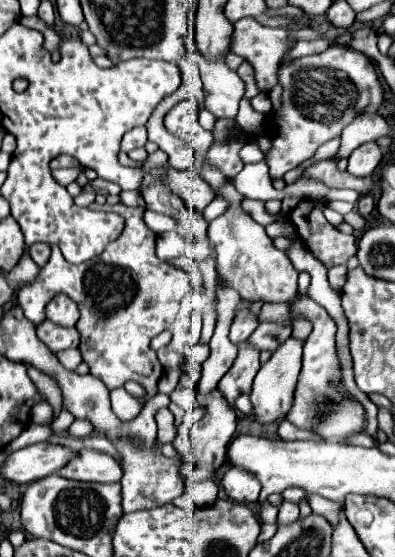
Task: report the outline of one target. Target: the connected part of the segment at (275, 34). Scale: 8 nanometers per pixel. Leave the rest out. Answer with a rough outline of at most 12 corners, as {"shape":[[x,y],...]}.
{"shape":[[234,23],[230,53],[254,67],[260,91],[276,85],[282,55],[298,39],[320,39],[318,29],[292,31]]}

